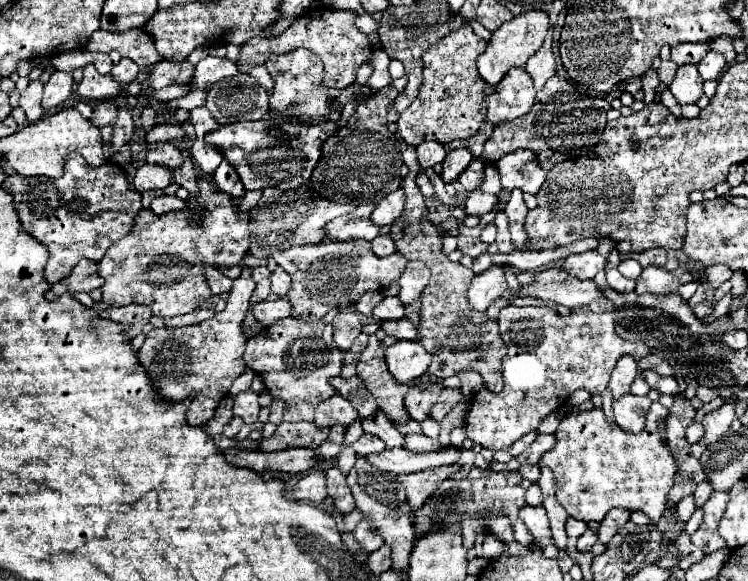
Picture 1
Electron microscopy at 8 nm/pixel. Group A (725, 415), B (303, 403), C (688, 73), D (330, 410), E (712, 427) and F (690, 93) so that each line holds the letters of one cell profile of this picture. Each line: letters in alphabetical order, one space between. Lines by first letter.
A E
B
C F
D

